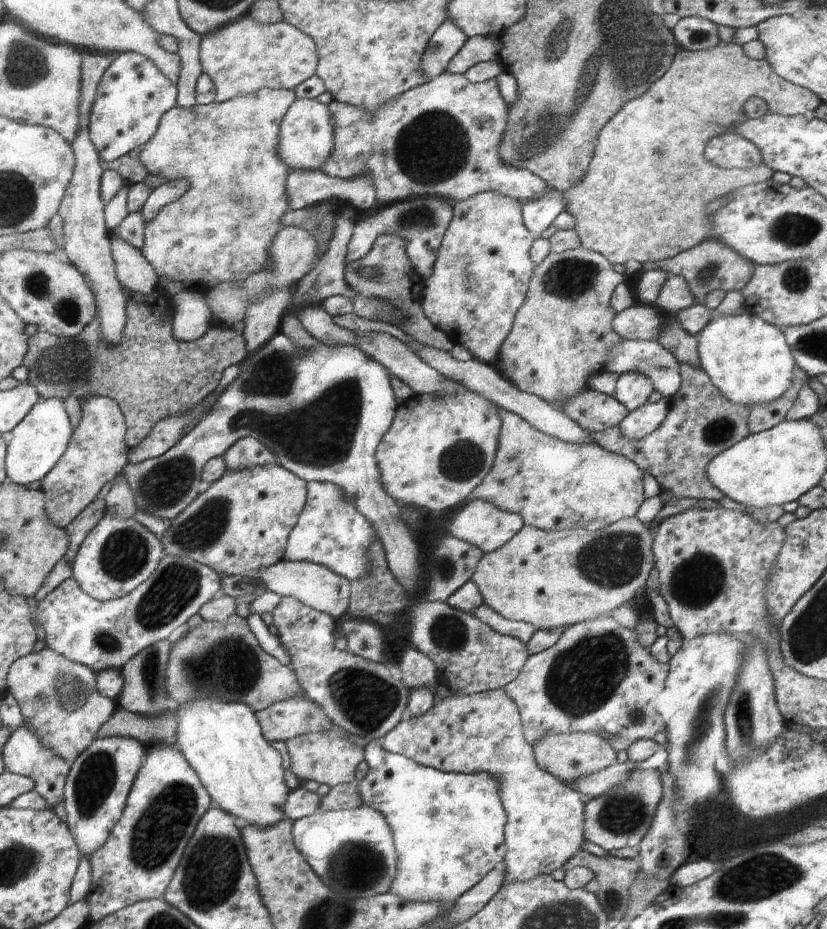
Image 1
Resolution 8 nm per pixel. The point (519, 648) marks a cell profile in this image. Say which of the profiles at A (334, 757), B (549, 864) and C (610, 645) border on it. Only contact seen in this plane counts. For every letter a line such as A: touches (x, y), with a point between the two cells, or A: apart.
A: apart
B: touches (472, 693)
C: touches (519, 671)

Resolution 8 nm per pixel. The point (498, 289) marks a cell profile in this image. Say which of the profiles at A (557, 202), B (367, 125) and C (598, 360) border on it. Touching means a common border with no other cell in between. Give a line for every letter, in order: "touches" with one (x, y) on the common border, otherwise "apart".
A: touches (525, 225)
B: touches (491, 191)
C: touches (515, 314)

